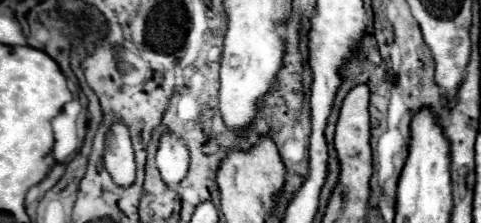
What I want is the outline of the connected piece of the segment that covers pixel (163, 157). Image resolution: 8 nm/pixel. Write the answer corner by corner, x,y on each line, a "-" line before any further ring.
161,134
157,150
157,168
161,172
161,178
169,186
175,186
177,182
181,182
181,178
185,178
189,168
189,150
179,134

